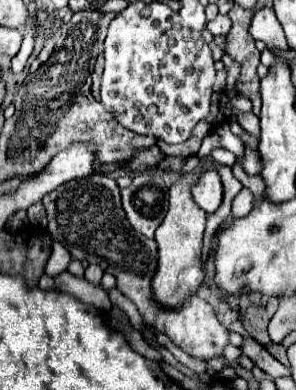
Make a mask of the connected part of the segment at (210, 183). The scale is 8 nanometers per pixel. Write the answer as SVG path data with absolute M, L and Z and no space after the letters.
M206 171L206 175L200 175L198 183L192 187L194 191L194 201L198 203L198 207L202 207L206 213L214 213L220 203L222 203L222 195L224 195L224 187L220 181L220 175L216 171Z

